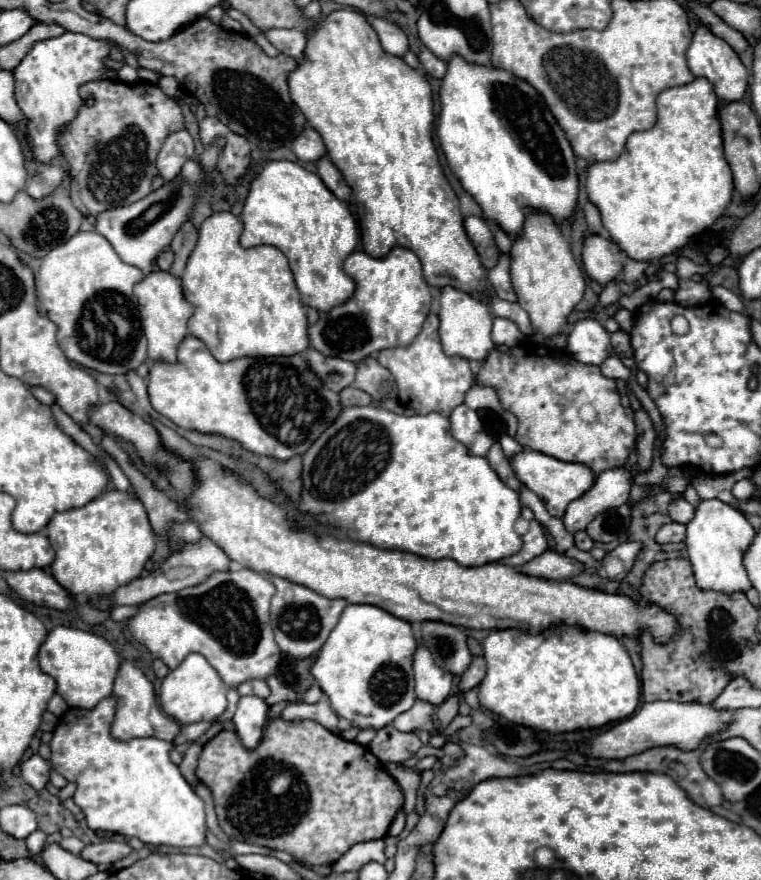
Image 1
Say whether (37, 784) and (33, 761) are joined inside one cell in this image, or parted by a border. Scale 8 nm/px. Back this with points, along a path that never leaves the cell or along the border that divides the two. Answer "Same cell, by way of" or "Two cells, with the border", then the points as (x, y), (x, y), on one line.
Same cell, by way of (28, 772)

